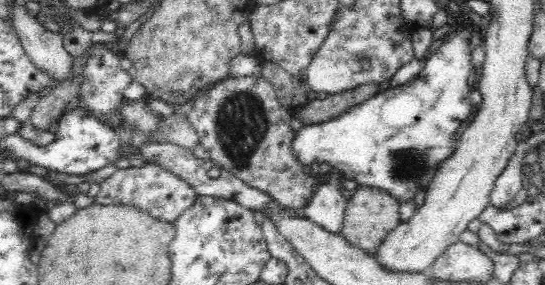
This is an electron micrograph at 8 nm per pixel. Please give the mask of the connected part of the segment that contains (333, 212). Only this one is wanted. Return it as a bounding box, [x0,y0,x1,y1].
[280,180,348,234]

